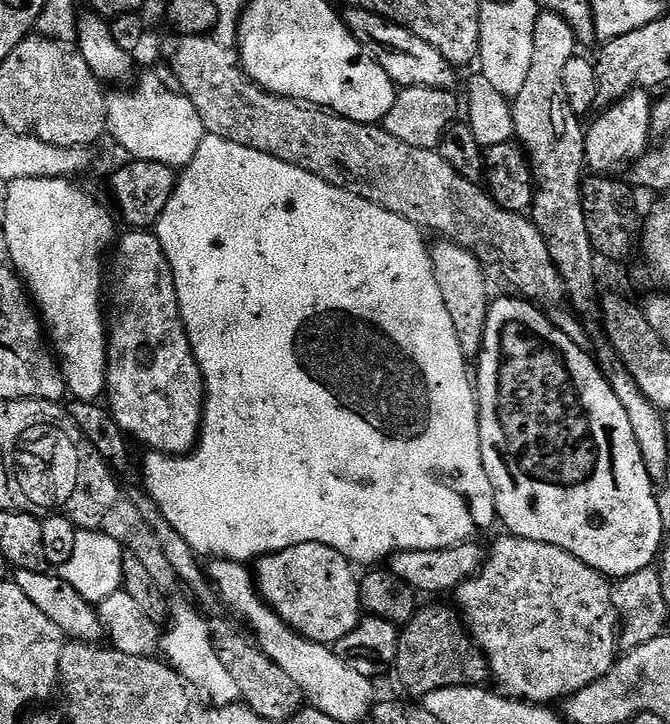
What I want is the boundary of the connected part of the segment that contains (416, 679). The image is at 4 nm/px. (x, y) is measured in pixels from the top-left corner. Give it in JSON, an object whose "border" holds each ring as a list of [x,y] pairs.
{"border":[[[432,604],[429,608],[417,607],[414,618],[399,629],[394,673],[400,679],[401,686],[409,692],[409,697],[423,698],[434,690],[450,686],[480,686],[489,679],[488,660],[484,652],[472,639],[461,617],[449,608],[440,604]]]}

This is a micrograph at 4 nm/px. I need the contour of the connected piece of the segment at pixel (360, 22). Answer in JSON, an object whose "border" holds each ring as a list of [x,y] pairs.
{"border":[[[346,8],[343,9],[342,15],[350,34],[354,34],[354,38],[358,38],[358,42],[362,42],[364,49],[376,59],[378,66],[382,66],[382,70],[386,70],[386,74],[397,89],[426,86],[427,88],[452,90],[457,87],[455,85],[457,69],[448,64],[446,58],[442,58],[442,54],[438,54],[438,50],[434,50],[434,46],[430,46],[430,42],[418,38],[418,34],[410,34],[410,30],[406,30],[370,10]]]}

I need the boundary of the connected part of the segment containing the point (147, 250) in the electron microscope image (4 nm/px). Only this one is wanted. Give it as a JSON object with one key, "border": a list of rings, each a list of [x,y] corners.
{"border":[[[128,230],[125,233],[115,245],[116,261],[110,264],[110,287],[106,292],[106,404],[120,429],[135,443],[137,440],[138,443],[145,444],[148,450],[156,454],[183,456],[197,447],[200,424],[206,415],[204,375],[199,360],[194,358],[192,337],[186,334],[184,313],[182,305],[178,302],[176,273],[170,270],[170,262],[162,250],[159,235],[148,230]]]}

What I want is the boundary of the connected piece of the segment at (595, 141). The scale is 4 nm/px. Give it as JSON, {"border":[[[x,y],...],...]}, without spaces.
{"border":[[[647,91],[628,92],[614,104],[599,113],[600,117],[587,129],[584,138],[584,159],[587,167],[596,174],[612,174],[619,164],[635,162],[649,151],[648,136],[652,131],[653,97]]]}

